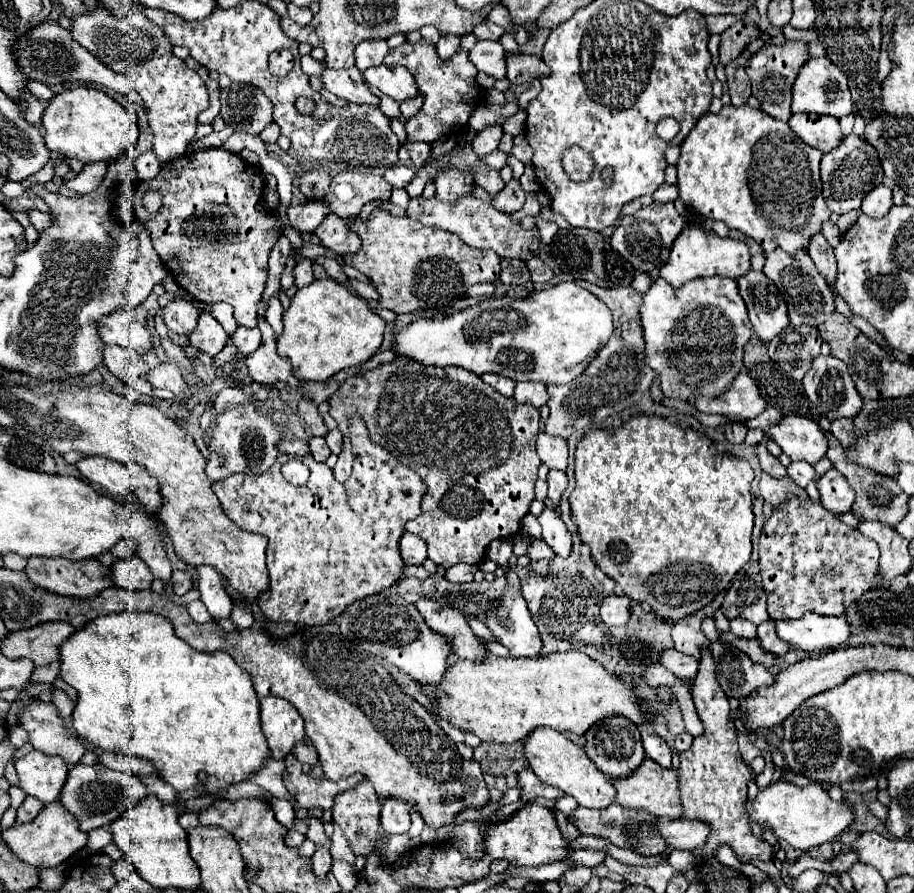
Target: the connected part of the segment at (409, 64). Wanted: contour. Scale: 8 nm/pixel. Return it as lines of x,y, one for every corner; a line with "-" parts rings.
421,39
419,43
407,43
405,41
403,45
399,45
397,49
391,49
387,53
383,63
407,67
413,73
419,91
423,93
425,101
423,101
421,111
415,117
405,121
409,141
433,143
435,139
441,139
441,137
461,135
467,129
467,121
469,121
471,113
475,111
475,107
483,105
485,93
475,81
477,69
475,69
475,65
471,65
467,51
463,51
463,49
457,49
453,57
443,61
437,55
435,45
427,43
425,39

